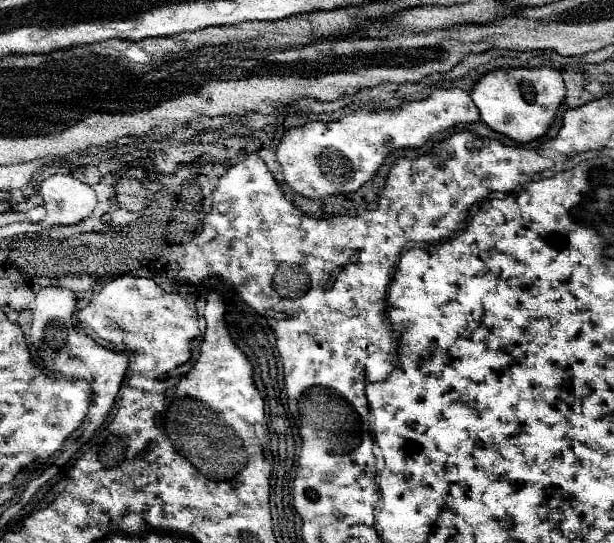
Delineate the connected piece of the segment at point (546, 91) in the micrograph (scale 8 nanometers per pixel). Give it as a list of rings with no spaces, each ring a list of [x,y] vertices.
[[[555,67],[493,69],[473,85],[471,97],[481,113],[481,121],[485,121],[493,131],[503,133],[513,141],[529,143],[547,133],[555,111],[565,97],[565,85]]]

